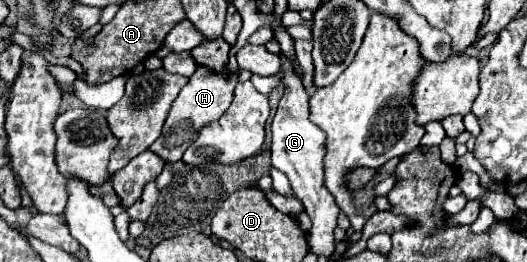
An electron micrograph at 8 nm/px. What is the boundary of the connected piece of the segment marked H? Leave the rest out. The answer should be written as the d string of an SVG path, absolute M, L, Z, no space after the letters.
M197 67L197 71L189 77L187 85L175 99L169 117L163 125L161 137L149 149L155 151L163 161L181 161L185 149L191 145L191 141L195 141L195 137L199 137L199 129L213 123L227 111L227 107L233 101L233 89L237 83L239 83L239 69L231 73L227 67L223 69L223 73L207 73L207 69Z

